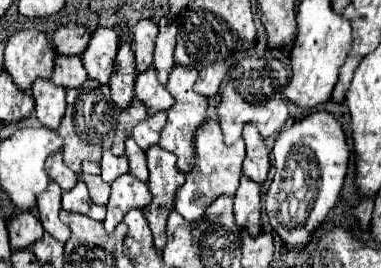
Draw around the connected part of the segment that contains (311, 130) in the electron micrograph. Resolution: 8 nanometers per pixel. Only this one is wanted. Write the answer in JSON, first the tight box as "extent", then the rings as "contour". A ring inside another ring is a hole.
{"extent":[265,112,349,250],"contour":[[[315,112],[293,126],[285,128],[273,146],[273,182],[267,190],[265,212],[275,234],[293,250],[301,250],[311,240],[311,234],[323,224],[337,202],[343,178],[347,172],[349,148],[345,134],[335,116]],[[313,154],[319,172],[313,172]]]}

